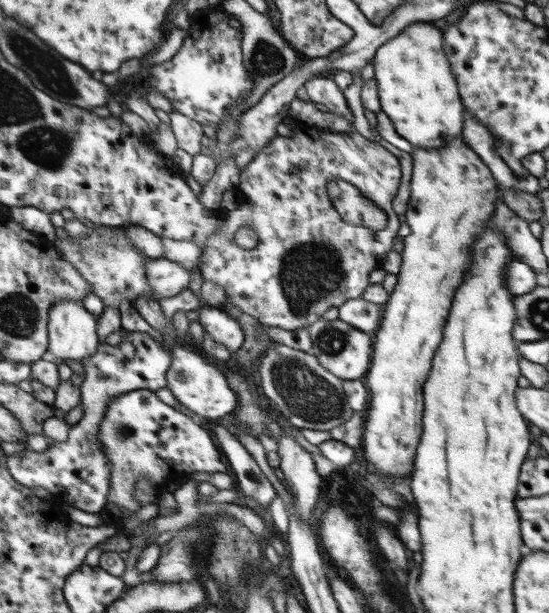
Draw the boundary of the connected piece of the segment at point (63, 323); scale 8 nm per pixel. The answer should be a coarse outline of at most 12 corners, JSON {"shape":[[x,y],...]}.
{"shape":[[83,302],[51,310],[50,351],[57,363],[102,349],[99,317]]}

